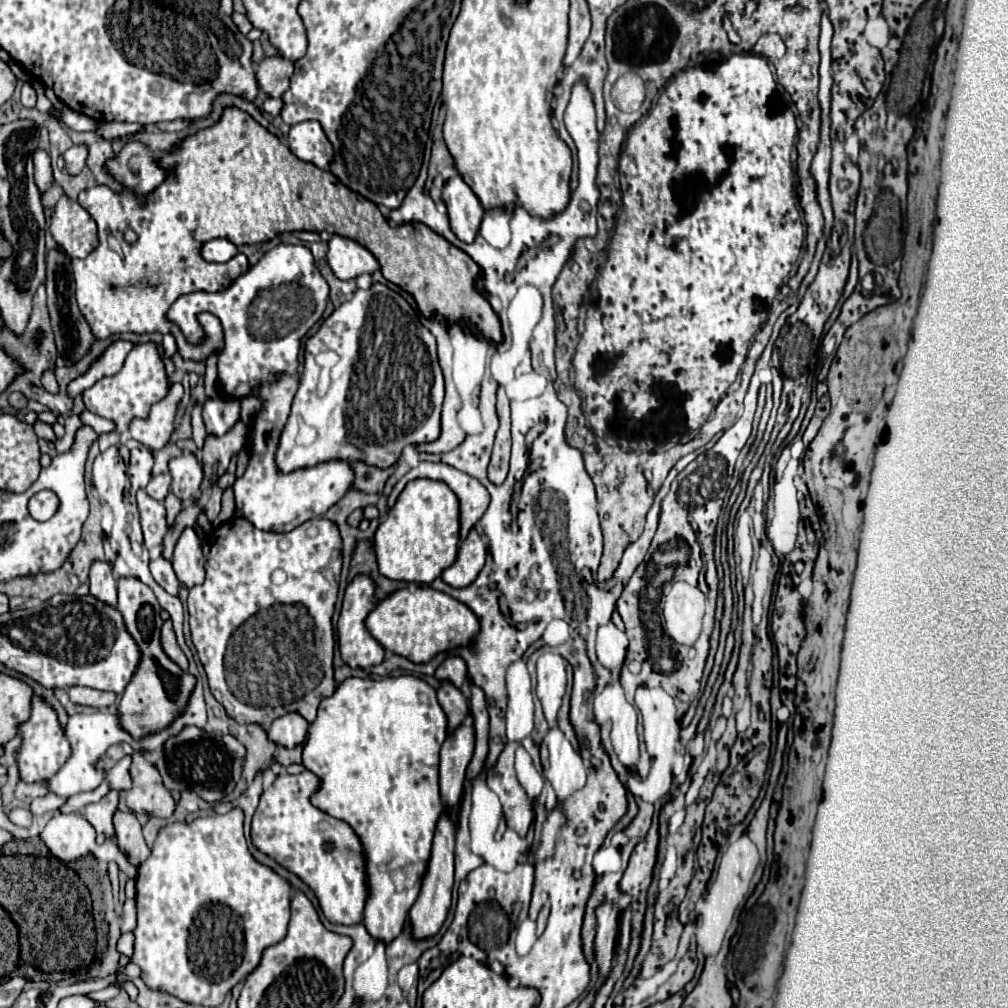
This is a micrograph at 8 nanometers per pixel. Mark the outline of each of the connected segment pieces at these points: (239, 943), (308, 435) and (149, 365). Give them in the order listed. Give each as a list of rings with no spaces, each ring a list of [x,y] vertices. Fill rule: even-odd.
[[[240,808],[230,810],[228,814],[216,814],[216,816],[206,816],[206,818],[196,818],[192,824],[184,824],[184,822],[176,822],[170,826],[164,826],[152,846],[152,854],[150,858],[138,866],[138,876],[136,876],[136,902],[138,902],[138,926],[134,930],[136,936],[136,944],[134,944],[134,954],[132,954],[132,962],[140,966],[142,970],[142,980],[146,982],[146,986],[154,992],[166,992],[170,996],[176,996],[178,1000],[186,1002],[186,1004],[200,1004],[200,1006],[220,1006],[226,998],[226,994],[240,982],[244,980],[248,974],[252,974],[258,968],[258,962],[262,958],[262,952],[274,944],[278,944],[288,930],[290,920],[290,900],[293,896],[293,887],[280,878],[276,872],[272,872],[268,866],[258,864],[246,846],[244,840],[244,832],[242,832],[242,822],[244,822],[244,814]]]
[[[384,284],[356,290],[352,300],[338,306],[306,342],[304,372],[276,448],[278,472],[288,474],[330,460],[360,460],[368,466],[386,470],[400,460],[406,444],[428,444],[438,440],[442,402],[444,380],[436,358],[436,340],[430,330],[420,324],[418,312],[398,292]],[[322,352],[334,352],[338,356],[338,362],[326,376],[320,376],[324,372],[322,366],[316,364]]]
[[[138,344],[132,348],[118,374],[104,376],[92,388],[84,390],[82,398],[90,412],[108,418],[116,424],[114,432],[126,434],[132,418],[146,418],[152,404],[160,402],[168,394],[168,388],[170,388],[170,380],[156,344]]]

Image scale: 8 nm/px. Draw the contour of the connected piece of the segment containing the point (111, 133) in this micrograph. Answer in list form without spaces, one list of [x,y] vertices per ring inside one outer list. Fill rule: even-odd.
[[[102,122],[98,126],[98,134],[102,134],[104,138],[112,140],[112,138],[122,138],[128,134],[134,134],[144,129],[144,126],[138,123],[124,123],[124,122]]]

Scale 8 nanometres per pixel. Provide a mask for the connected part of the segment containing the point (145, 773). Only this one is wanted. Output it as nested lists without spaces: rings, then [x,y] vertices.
[[[150,762],[132,764],[130,776],[134,786],[126,796],[126,804],[132,812],[144,812],[158,818],[170,818],[174,814],[174,798],[164,788],[158,770]]]

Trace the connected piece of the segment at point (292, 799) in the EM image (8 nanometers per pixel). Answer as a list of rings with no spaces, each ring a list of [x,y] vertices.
[[[308,770],[302,774],[280,774],[276,776],[274,784],[266,788],[260,796],[260,804],[256,808],[256,814],[252,818],[252,844],[266,856],[270,856],[274,862],[284,866],[288,872],[296,874],[318,898],[320,908],[324,916],[334,924],[352,926],[354,922],[362,922],[364,916],[364,904],[370,894],[368,888],[368,874],[366,874],[366,854],[362,850],[362,842],[346,822],[328,816],[326,812],[318,810],[310,798],[314,796],[314,790],[318,790],[318,778],[310,774]]]

